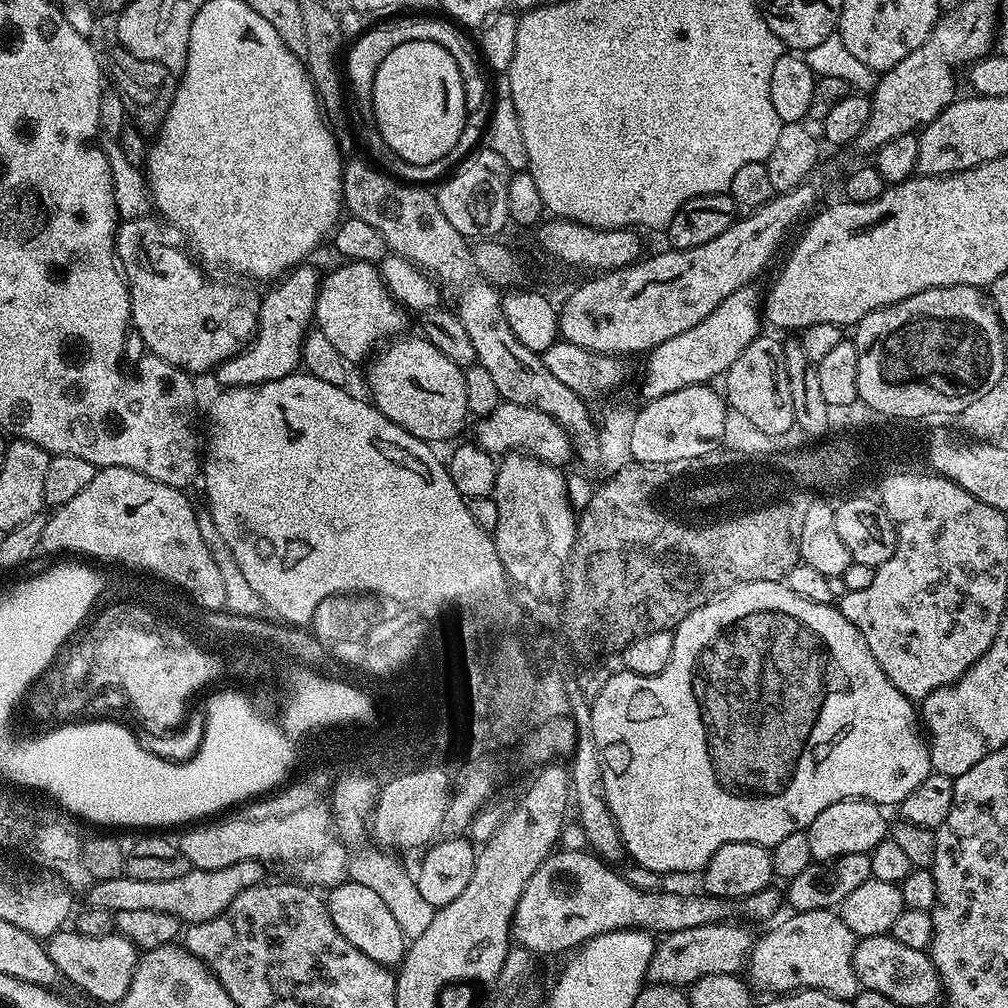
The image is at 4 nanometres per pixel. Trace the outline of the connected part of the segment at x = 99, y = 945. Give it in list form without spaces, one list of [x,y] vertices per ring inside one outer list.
[[[61,930],[47,941],[46,947],[61,977],[65,981],[69,980],[74,987],[81,988],[86,995],[116,1006],[126,990],[130,990],[138,949],[125,936],[113,934],[102,938],[86,938],[86,934],[78,934],[74,930]]]

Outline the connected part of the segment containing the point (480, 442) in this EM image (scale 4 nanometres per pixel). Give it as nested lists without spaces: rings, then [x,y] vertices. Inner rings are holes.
[[[501,402],[493,412],[479,417],[476,423],[474,443],[491,456],[523,452],[536,456],[543,464],[553,464],[555,468],[563,469],[570,456],[570,437],[565,428],[550,414],[525,404],[510,404]]]

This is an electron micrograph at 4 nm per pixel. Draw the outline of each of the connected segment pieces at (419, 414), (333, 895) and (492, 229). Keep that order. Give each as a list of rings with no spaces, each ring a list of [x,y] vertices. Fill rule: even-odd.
[[[415,335],[393,339],[375,353],[371,361],[372,369],[368,372],[368,388],[372,391],[371,403],[375,404],[379,412],[386,414],[390,422],[402,426],[414,438],[429,442],[455,441],[455,436],[464,428],[464,419],[469,419],[470,416],[466,406],[464,373],[457,364],[450,362],[450,358],[446,358],[446,354],[442,354],[442,350],[438,350],[438,346],[430,346],[430,342],[423,335]]]
[[[347,879],[327,893],[326,903],[329,918],[346,938],[346,942],[350,942],[350,946],[358,946],[366,958],[374,958],[385,966],[399,966],[403,963],[406,937],[402,934],[402,926],[398,926],[398,921],[394,919],[394,914],[390,914],[386,902],[382,902],[382,898],[378,898],[370,886],[362,886]]]
[[[486,146],[477,147],[452,168],[450,175],[440,185],[441,188],[435,189],[436,201],[458,234],[465,238],[496,238],[504,227],[509,227],[506,190],[510,186],[510,169],[506,162],[502,162],[500,155],[494,154],[494,150]]]

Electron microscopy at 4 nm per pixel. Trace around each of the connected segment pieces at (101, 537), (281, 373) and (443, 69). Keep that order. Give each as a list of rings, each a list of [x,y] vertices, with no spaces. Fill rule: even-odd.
[[[122,466],[101,468],[94,474],[94,479],[70,502],[55,509],[44,521],[44,533],[40,539],[40,548],[48,552],[60,554],[86,551],[97,552],[97,555],[118,556],[133,564],[148,565],[157,572],[163,572],[179,581],[179,591],[187,594],[193,601],[197,600],[204,610],[220,610],[225,607],[226,586],[222,583],[222,570],[218,570],[218,562],[214,562],[214,554],[210,554],[210,546],[202,536],[198,536],[197,509],[188,501],[187,491],[166,486],[162,482],[154,482],[154,478],[146,478],[146,474],[138,474]]]
[[[303,263],[279,277],[278,283],[260,301],[260,322],[251,344],[237,356],[221,362],[214,377],[224,388],[237,388],[251,384],[274,382],[278,378],[291,376],[301,367],[300,355],[304,336],[313,327],[316,314],[316,295],[322,279],[321,269]],[[280,284],[280,285],[279,285]]]
[[[429,40],[402,42],[402,46],[394,46],[394,50],[390,50],[386,58],[382,58],[378,74],[374,74],[372,113],[376,119],[375,131],[379,132],[385,139],[386,146],[396,154],[404,153],[410,160],[428,161],[453,149],[454,142],[458,141],[465,130],[466,105],[462,74],[450,50],[446,50],[438,42]]]

